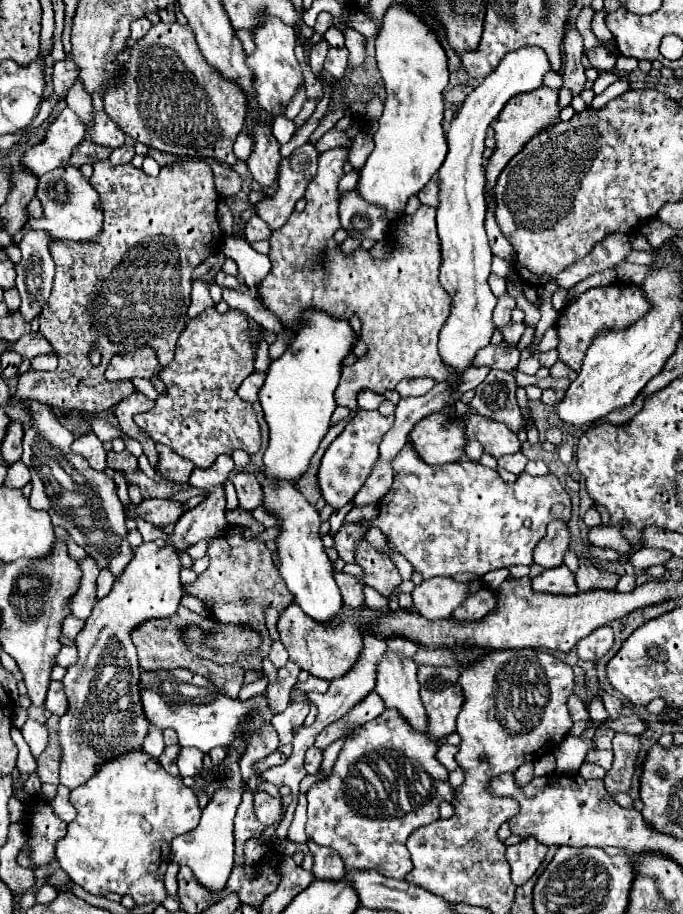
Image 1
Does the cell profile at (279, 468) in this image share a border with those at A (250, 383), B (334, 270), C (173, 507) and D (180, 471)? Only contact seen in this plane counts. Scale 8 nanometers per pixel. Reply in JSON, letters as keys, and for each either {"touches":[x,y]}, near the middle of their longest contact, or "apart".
{"A":{"touches":[261,386]},"B":{"touches":[324,312]},"C":"apart","D":"apart"}

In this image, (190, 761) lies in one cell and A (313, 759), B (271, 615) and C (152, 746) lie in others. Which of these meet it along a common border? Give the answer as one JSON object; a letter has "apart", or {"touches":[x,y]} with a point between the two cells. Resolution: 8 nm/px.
{"A":"apart","B":"apart","C":"apart"}

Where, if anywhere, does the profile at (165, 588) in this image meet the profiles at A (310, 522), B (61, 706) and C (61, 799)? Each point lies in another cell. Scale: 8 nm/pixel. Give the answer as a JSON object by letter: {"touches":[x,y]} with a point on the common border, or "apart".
{"A":"apart","B":{"touches":[66,698]},"C":{"touches":[65,787]}}

